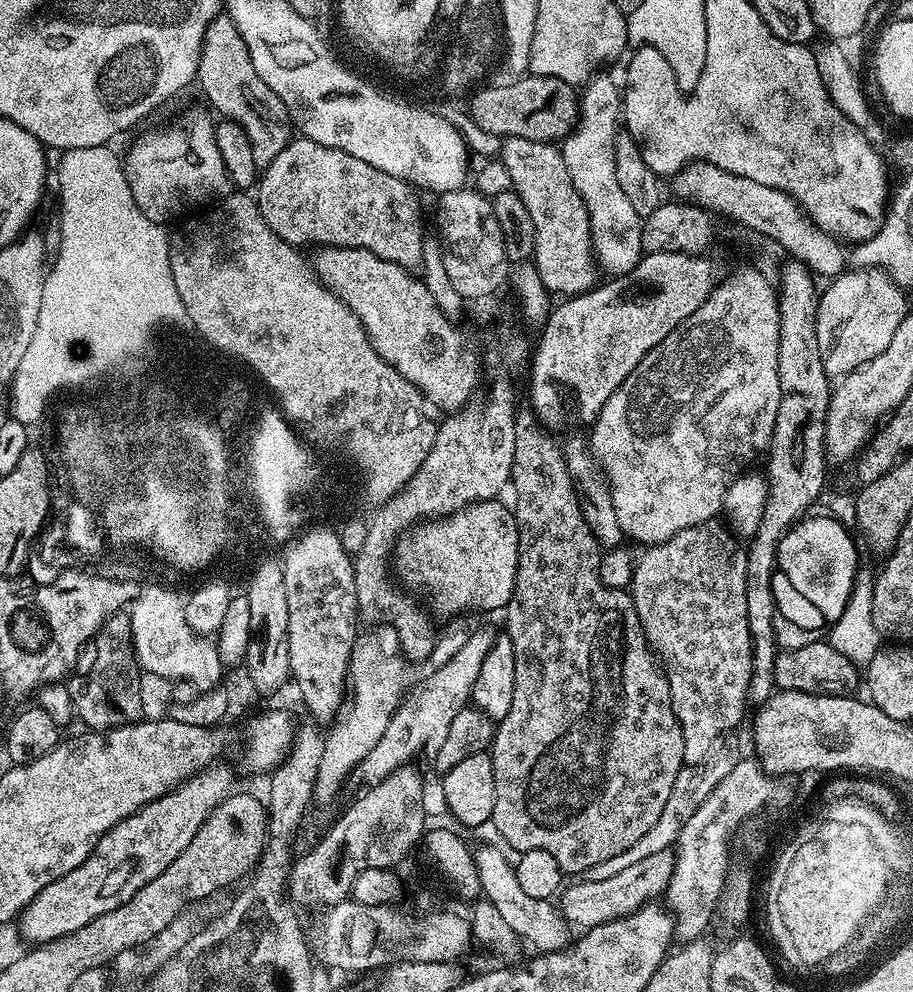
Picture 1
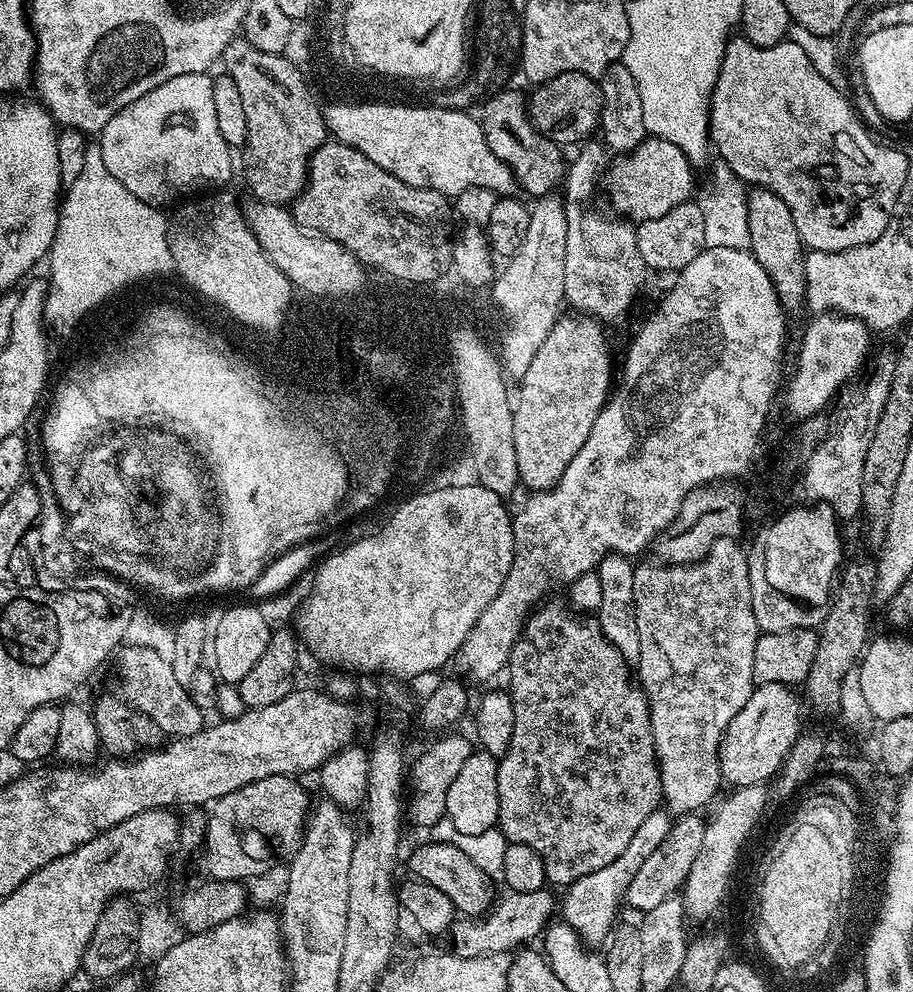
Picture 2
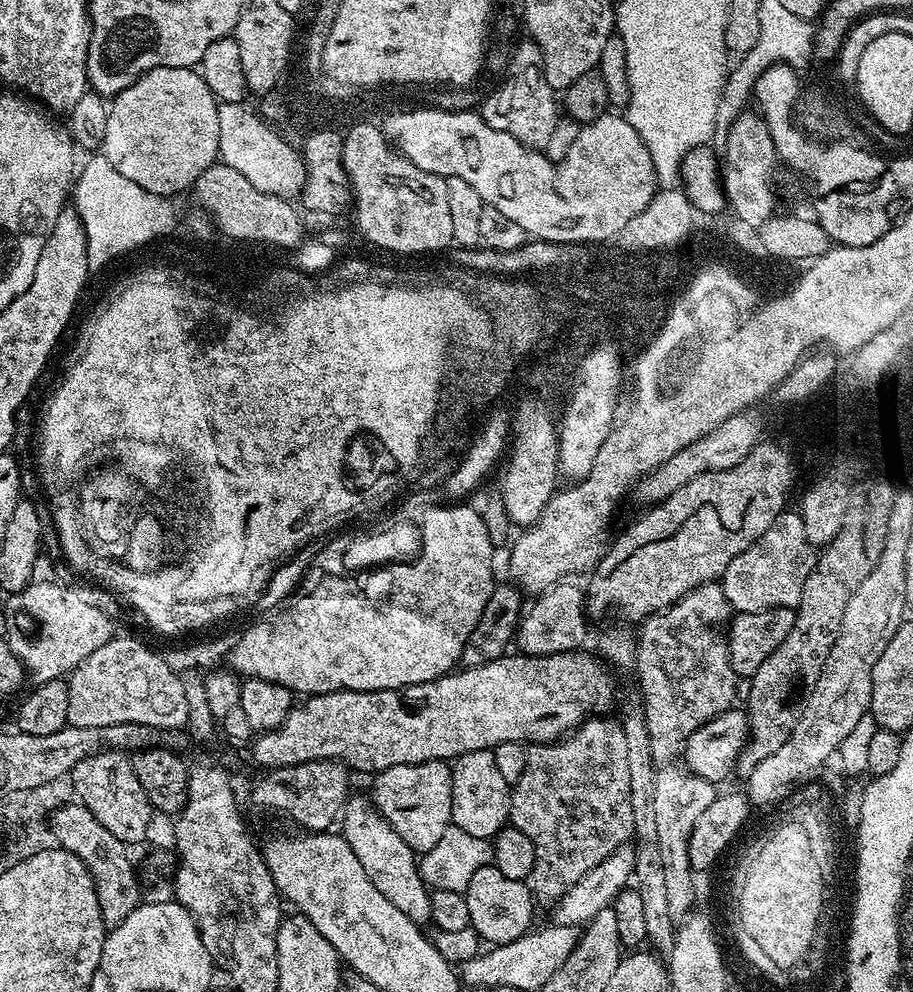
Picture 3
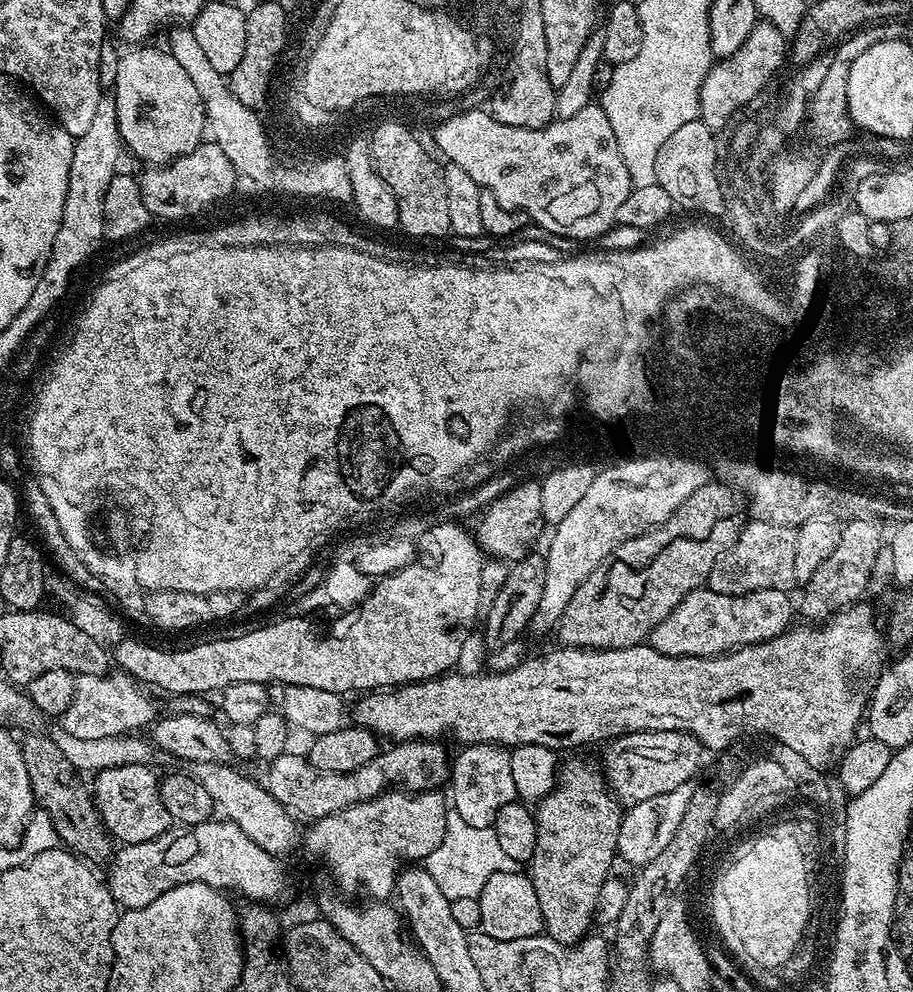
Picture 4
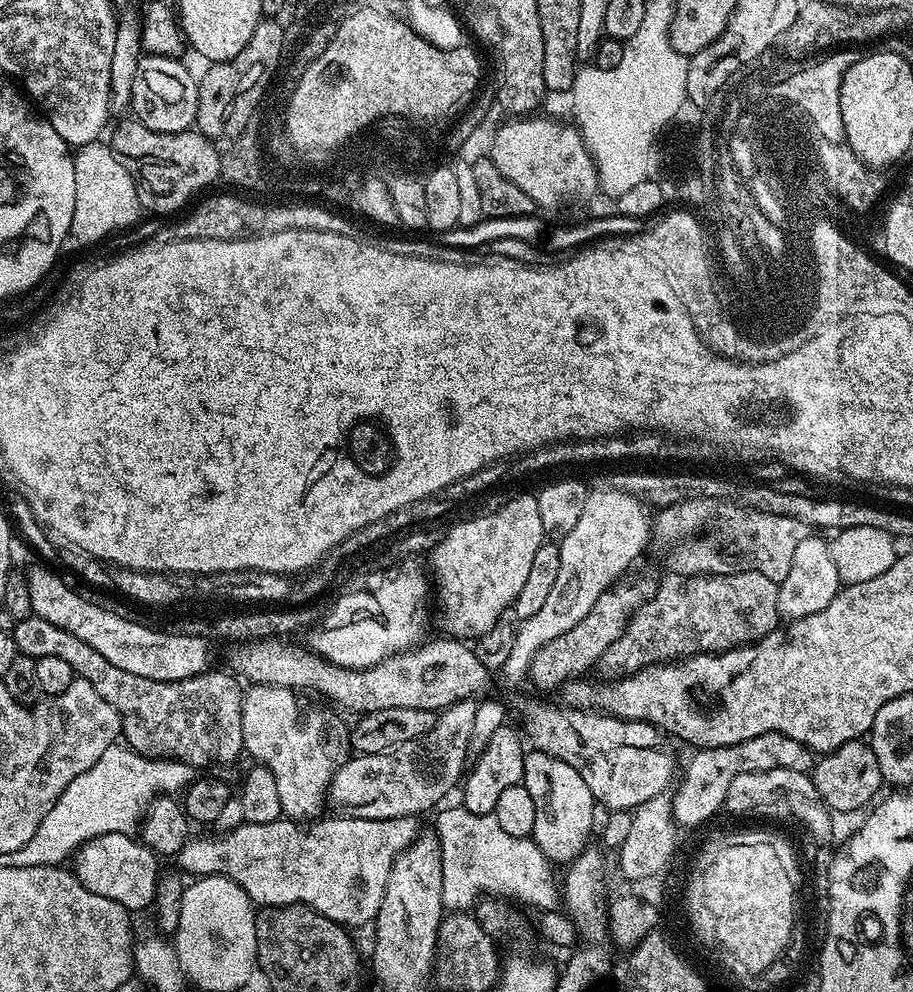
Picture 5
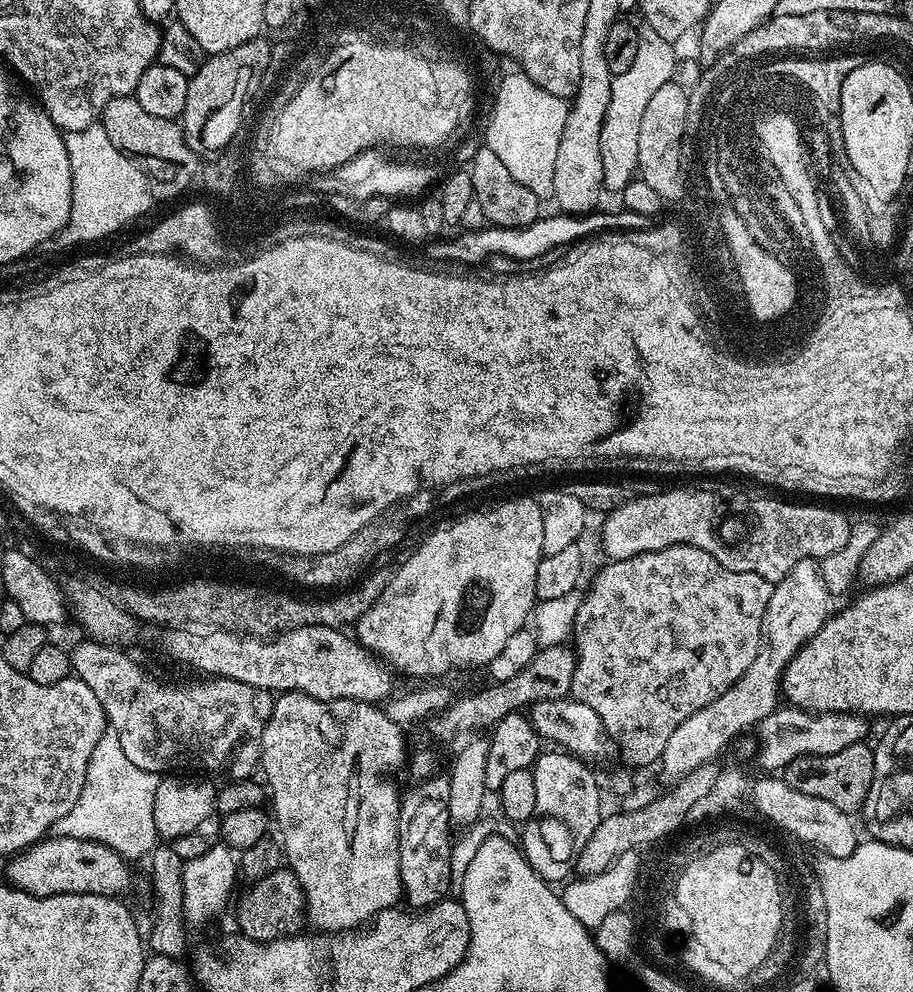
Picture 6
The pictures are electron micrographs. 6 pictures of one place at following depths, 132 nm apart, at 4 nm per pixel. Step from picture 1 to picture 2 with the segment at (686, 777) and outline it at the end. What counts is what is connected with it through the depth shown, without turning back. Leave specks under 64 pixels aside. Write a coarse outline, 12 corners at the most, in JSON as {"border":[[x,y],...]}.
{"border":[[656,809],[610,866],[567,885],[562,920],[585,945],[603,945],[627,888],[665,842]]}

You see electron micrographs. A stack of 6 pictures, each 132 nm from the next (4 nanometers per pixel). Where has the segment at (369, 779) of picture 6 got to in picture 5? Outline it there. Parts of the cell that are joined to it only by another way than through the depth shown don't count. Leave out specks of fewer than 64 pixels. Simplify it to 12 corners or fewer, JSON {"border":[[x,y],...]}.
{"border":[[291,688],[242,692],[244,752],[297,822],[350,759],[336,716]]}

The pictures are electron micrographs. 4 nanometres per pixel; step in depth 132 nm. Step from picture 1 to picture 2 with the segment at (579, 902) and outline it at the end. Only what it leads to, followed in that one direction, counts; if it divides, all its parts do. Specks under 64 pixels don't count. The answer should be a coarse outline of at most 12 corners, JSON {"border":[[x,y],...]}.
{"border":[[679,817],[625,896],[645,913],[679,893],[706,820]]}

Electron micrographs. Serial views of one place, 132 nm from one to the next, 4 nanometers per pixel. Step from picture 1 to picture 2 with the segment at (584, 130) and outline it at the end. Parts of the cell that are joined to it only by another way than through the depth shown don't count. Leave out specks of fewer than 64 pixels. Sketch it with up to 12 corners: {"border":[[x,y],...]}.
{"border":[[579,145],[562,181],[564,299],[611,326],[644,284],[635,227],[592,205],[608,157]]}

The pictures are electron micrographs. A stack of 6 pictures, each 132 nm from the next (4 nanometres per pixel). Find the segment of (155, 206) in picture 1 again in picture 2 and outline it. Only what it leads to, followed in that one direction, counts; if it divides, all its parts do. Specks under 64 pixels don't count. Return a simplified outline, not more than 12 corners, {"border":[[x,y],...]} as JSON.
{"border":[[182,74],[98,133],[153,206],[220,190],[234,152],[213,77]]}

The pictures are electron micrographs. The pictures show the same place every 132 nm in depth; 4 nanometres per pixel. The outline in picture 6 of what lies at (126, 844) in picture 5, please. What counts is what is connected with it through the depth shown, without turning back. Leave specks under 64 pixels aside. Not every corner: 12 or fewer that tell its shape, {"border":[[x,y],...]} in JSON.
{"border":[[49,835],[7,861],[31,896],[123,897],[129,861],[102,842]]}

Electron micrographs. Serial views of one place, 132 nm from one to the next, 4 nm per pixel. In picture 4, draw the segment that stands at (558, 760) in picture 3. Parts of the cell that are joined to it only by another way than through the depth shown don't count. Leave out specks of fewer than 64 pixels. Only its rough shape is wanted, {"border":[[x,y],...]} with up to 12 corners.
{"border":[[588,760],[535,805],[530,877],[575,946],[610,879],[622,804]]}

